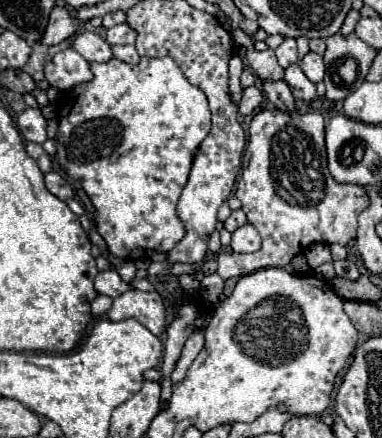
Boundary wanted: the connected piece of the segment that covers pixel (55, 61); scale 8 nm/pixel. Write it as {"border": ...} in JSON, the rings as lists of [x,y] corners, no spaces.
{"border":[[[67,48],[67,50],[55,54],[47,62],[45,78],[51,86],[57,86],[61,90],[69,90],[71,86],[91,82],[93,74],[91,74],[89,62],[77,50]]]}

